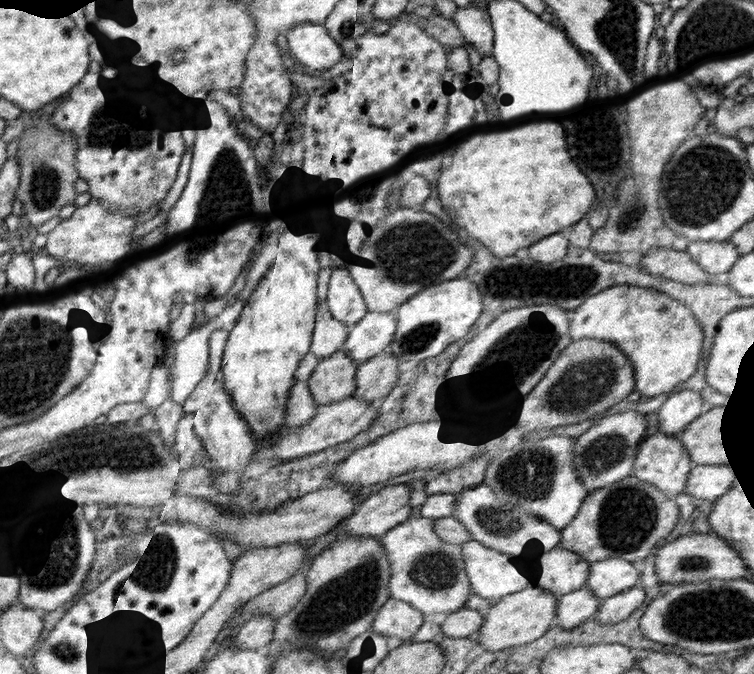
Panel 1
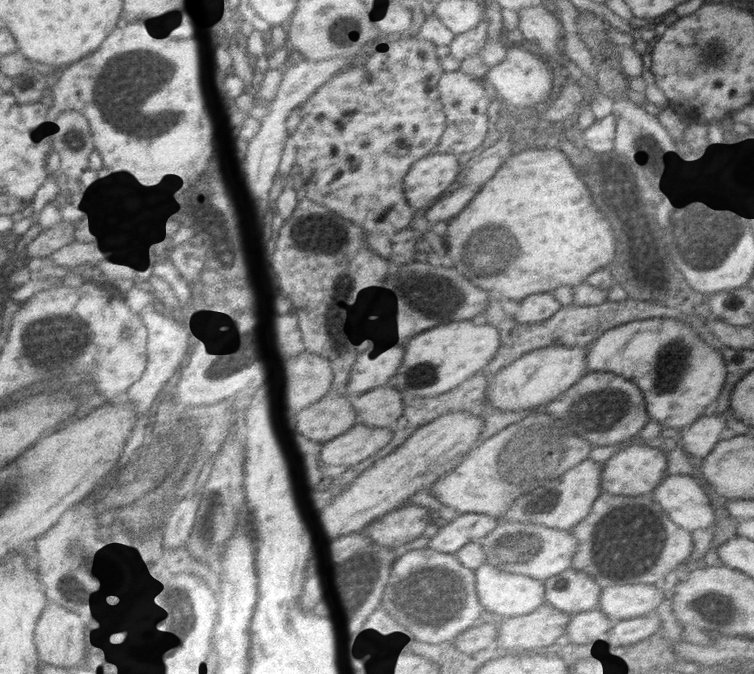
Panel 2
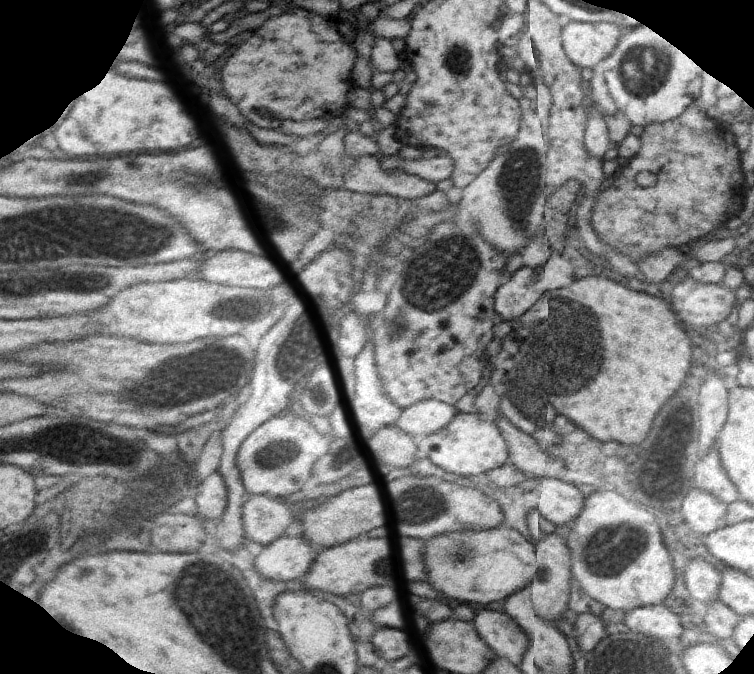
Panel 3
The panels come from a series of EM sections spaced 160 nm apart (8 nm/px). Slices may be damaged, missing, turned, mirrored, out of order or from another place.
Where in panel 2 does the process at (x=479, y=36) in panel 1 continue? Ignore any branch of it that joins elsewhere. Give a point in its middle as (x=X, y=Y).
(x=461, y=15)

